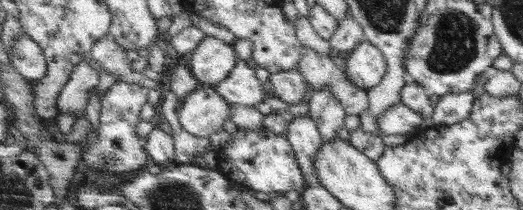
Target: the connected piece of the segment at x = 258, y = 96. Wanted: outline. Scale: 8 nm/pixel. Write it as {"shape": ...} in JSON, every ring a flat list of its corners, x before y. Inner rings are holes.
{"shape":[[238,57,238,64,230,76,214,87,231,104,258,106,266,97,273,95,273,91,264,86,264,82,256,76,256,66]]}

